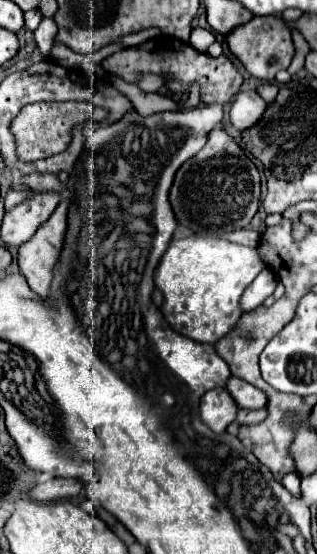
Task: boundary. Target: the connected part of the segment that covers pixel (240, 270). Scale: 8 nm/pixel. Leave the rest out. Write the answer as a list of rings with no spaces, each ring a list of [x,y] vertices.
[[[203,236],[173,240],[155,268],[155,286],[165,298],[163,318],[175,332],[195,342],[217,344],[235,330],[243,314],[241,296],[261,270],[263,262],[255,248]]]

